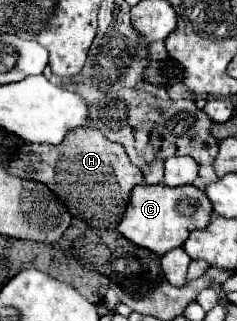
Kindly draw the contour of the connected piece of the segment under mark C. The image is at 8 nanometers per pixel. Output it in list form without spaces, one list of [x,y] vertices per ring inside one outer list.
[[[140,184],[134,186],[130,194],[130,204],[124,212],[122,222],[118,224],[118,230],[134,244],[162,256],[172,248],[180,248],[188,240],[192,230],[204,230],[210,222],[210,214],[212,214],[212,204],[208,196],[196,186],[168,188],[162,184],[156,186]]]

